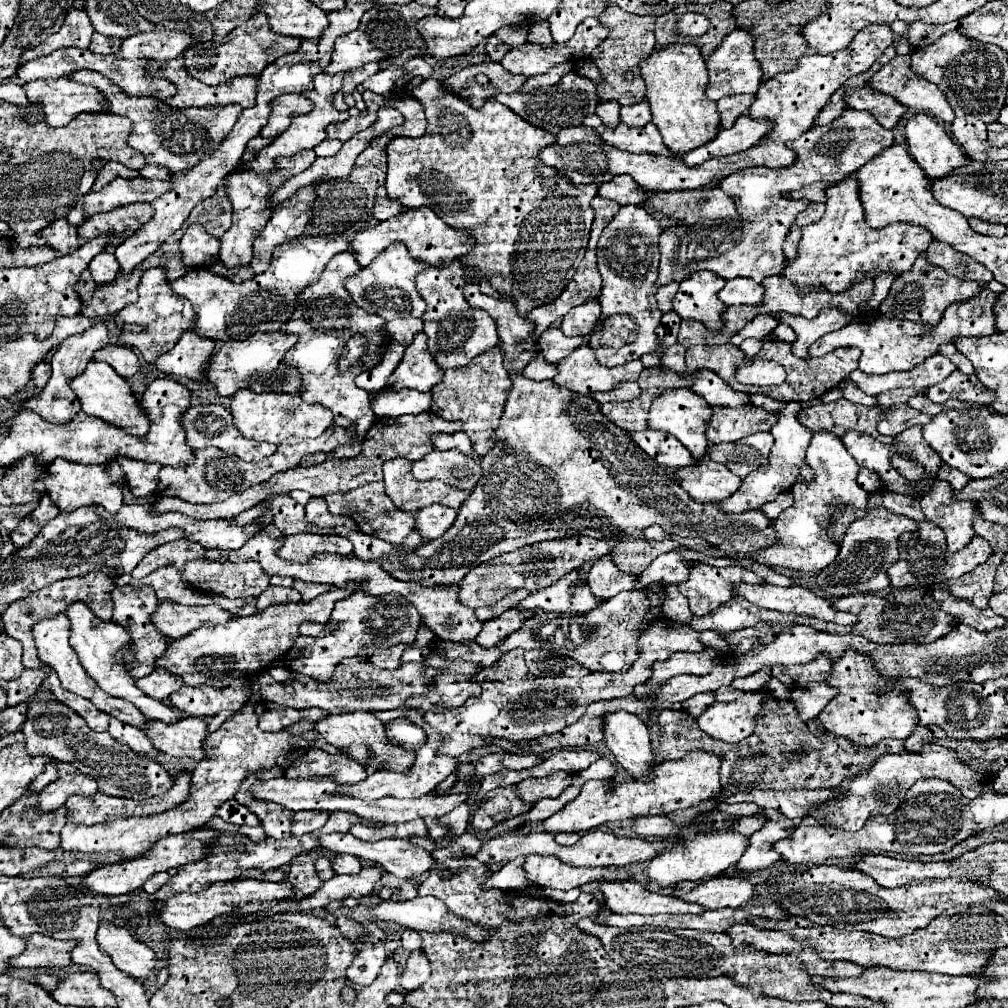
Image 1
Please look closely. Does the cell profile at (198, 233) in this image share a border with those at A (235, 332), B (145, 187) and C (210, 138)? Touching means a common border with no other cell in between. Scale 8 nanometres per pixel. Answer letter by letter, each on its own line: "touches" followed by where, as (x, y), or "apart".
A: touches (198, 268)
B: apart
C: apart

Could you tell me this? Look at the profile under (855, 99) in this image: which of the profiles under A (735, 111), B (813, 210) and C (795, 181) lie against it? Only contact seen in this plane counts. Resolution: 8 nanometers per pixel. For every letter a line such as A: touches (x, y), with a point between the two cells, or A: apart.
A: apart
B: apart
C: touches (873, 116)

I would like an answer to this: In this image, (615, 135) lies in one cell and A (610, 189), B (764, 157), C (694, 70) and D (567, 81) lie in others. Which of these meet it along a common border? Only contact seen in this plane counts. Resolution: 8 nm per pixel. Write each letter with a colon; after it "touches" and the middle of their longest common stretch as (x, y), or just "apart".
A: apart
B: touches (626, 150)
C: touches (662, 139)
D: touches (586, 116)

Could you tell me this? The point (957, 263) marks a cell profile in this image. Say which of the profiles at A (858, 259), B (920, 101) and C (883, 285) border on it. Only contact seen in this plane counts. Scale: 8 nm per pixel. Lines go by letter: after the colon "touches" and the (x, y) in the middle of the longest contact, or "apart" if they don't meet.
A: touches (928, 245)
B: apart
C: apart

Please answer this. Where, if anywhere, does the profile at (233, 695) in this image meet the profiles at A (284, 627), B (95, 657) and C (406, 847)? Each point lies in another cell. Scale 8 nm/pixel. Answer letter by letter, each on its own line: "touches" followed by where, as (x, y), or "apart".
A: touches (206, 685)
B: touches (176, 708)
C: apart

